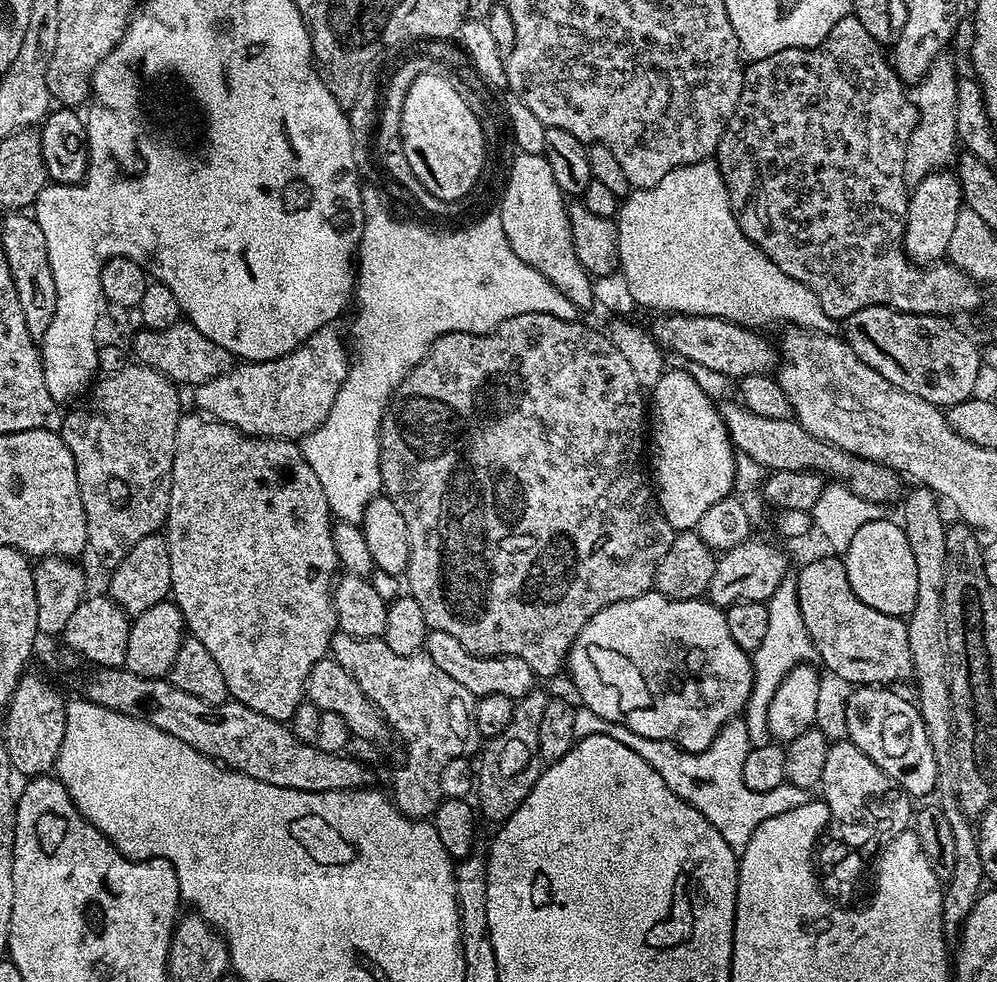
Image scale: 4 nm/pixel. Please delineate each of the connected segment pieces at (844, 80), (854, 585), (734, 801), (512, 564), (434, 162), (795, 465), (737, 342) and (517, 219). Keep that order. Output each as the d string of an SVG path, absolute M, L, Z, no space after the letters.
M849 14L838 22L826 34L826 38L813 48L791 48L778 50L778 54L770 54L761 60L751 61L744 69L744 85L738 98L738 106L722 134L714 153L717 166L724 179L724 185L730 198L732 213L736 225L746 234L750 243L756 244L778 266L778 270L786 270L790 278L802 282L814 298L818 298L822 310L831 320L843 322L856 310L868 306L886 306L896 308L899 312L922 314L923 316L955 317L955 312L972 312L980 304L981 285L972 280L962 269L949 262L937 262L927 266L913 264L904 252L904 223L908 213L908 197L910 185L904 179L904 163L906 162L906 146L910 142L910 134L914 134L916 125L916 106L906 93L904 81L898 78L885 49L858 22L855 14Z
M881 518L864 523L855 532L842 559L851 589L860 601L882 614L904 618L912 612L918 596L918 572L904 529L894 522Z
M583 706L577 707L574 714L574 734L577 740L591 736L614 738L614 742L622 742L622 746L634 750L634 754L638 754L638 758L642 758L642 762L650 765L658 778L670 786L673 794L701 812L706 822L710 822L710 826L722 834L726 846L737 854L746 850L746 842L750 842L754 830L758 830L762 822L776 814L786 814L786 810L794 810L810 798L809 789L787 782L765 792L750 790L750 786L742 782L742 765L746 762L746 754L753 748L742 718L726 722L726 726L718 730L714 742L710 742L710 746L701 752L687 752L668 740L642 738L642 734L634 734L634 730L610 722Z
M551 311L531 312L530 314L518 314L506 322L502 322L496 327L495 332L451 332L445 336L440 336L432 344L432 349L428 351L428 356L410 370L410 374L404 381L396 387L396 392L388 401L388 408L384 411L384 421L380 424L380 482L383 495L394 502L398 514L406 518L406 534L410 534L410 558L408 559L408 570L406 581L408 580L407 591L422 606L422 615L426 618L429 629L433 632L450 634L466 646L475 656L513 656L522 658L534 670L537 677L556 676L563 673L566 668L568 652L572 648L572 643L576 641L577 634L606 606L614 602L622 602L630 598L638 598L643 592L649 591L654 585L654 574L658 570L658 562L662 562L662 554L670 550L670 542L674 535L674 529L670 522L660 512L660 506L656 503L656 494L653 485L650 483L649 473L646 471L646 396L642 391L638 378L634 378L634 370L630 370L630 365L626 363L626 358L618 354L618 350L608 341L607 335L603 331L595 332L592 328L580 324L576 320L563 320L554 318Z
M429 70L410 82L406 102L402 102L398 140L404 143L402 160L410 164L414 178L418 178L434 198L462 200L480 180L486 145L482 126L478 126L478 118L470 114L470 106L466 106L460 88L447 75L444 76Z
M743 403L723 405L722 415L724 417L724 425L728 428L728 437L732 440L732 447L737 453L749 456L756 464L761 464L764 470L774 472L785 472L786 470L794 470L795 472L819 472L827 474L833 481L842 483L854 494L858 494L863 500L869 500L872 504L881 506L887 505L887 500L892 500L901 495L900 488L901 477L892 468L887 468L885 464L879 464L873 460L863 460L860 456L850 454L846 450L842 450L833 444L827 444L824 440L814 438L814 434L807 432L804 427L796 423L795 419L789 418L779 420L778 418L758 418L758 414L754 414Z
M674 312L660 314L655 318L657 320L650 325L650 332L656 337L656 343L669 353L677 352L678 355L684 356L685 361L710 366L710 370L718 370L729 378L768 374L777 367L777 349L773 341L771 344L759 331L713 316L687 316Z
M525 152L516 154L512 169L508 172L508 181L504 184L504 197L500 200L498 211L502 218L502 230L506 230L506 238L514 254L518 254L526 266L534 266L534 270L542 273L555 288L562 290L562 294L574 302L577 310L590 307L594 280L574 254L566 197L560 191L558 182L554 182L550 162L546 162L544 156Z

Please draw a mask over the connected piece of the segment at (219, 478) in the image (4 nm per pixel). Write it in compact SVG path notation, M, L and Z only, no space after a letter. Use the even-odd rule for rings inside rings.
M196 414L200 416L181 415L176 433L174 434L174 462L172 463L172 485L170 486L170 506L168 507L168 522L166 525L166 539L168 549L170 550L170 593L171 599L178 606L178 610L184 619L184 627L190 633L191 639L202 642L202 646L206 646L206 650L210 650L210 658L214 658L214 662L218 662L218 670L222 670L222 678L226 678L226 686L228 687L228 695L233 701L242 706L246 706L250 710L254 710L258 714L262 714L271 720L279 720L281 722L291 721L294 710L298 710L298 706L305 703L306 689L308 687L308 675L310 670L314 670L314 666L319 660L325 659L329 655L332 647L332 638L336 635L338 629L336 626L336 611L334 610L334 602L332 601L332 590L334 581L338 576L338 565L340 559L334 550L334 538L332 537L332 526L334 517L328 508L326 502L326 494L322 490L322 482L318 482L318 474L314 474L314 470L310 470L310 466L306 462L304 453L299 443L291 440L278 440L275 438L265 438L262 436L250 436L240 431L239 428L231 428L229 424L223 424L220 420L209 418L204 414Z

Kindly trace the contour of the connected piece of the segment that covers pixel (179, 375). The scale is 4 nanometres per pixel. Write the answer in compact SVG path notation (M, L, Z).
M187 322L170 326L166 330L140 330L140 333L130 343L130 352L139 363L147 368L158 370L168 380L177 386L189 384L195 386L210 382L210 378L218 378L234 367L234 357L222 346L210 342L206 334Z

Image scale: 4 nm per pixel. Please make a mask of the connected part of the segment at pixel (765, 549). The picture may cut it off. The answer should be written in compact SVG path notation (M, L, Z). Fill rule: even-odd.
M749 538L723 553L714 566L714 578L710 578L706 596L717 608L727 610L738 602L771 601L771 596L780 588L784 575L788 572L788 560L780 548L767 544L764 540Z

